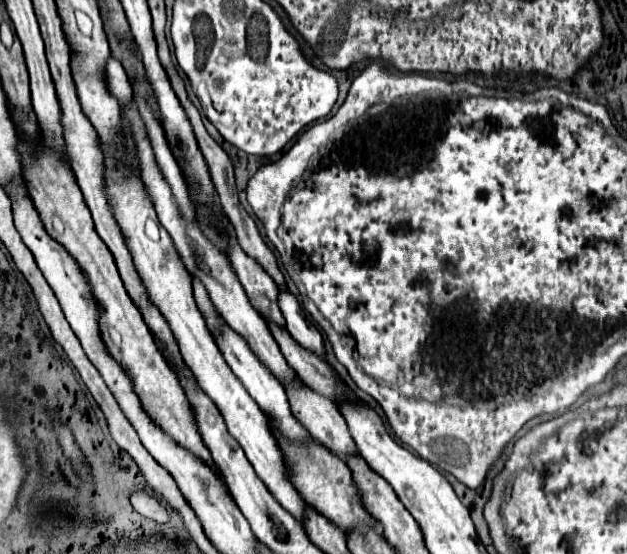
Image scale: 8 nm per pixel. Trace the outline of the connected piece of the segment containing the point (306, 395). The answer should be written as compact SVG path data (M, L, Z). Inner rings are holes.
M305 385L303 389L287 389L287 397L291 411L295 417L299 417L299 421L303 421L305 429L315 437L315 441L343 461L347 461L347 457L359 455L343 415L329 399L313 393Z

